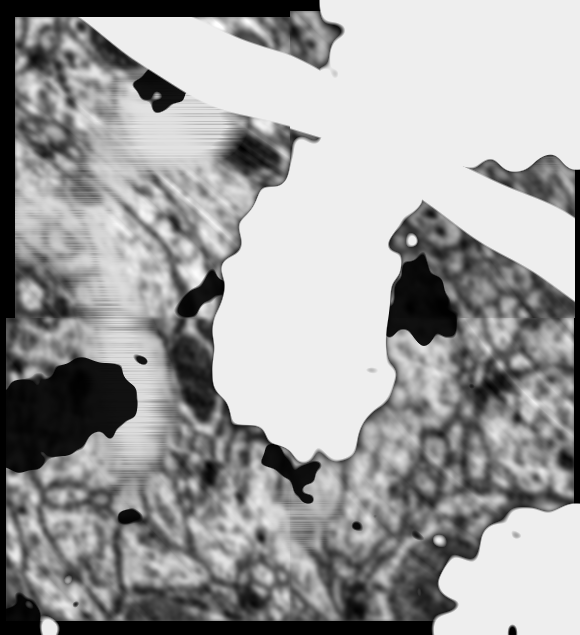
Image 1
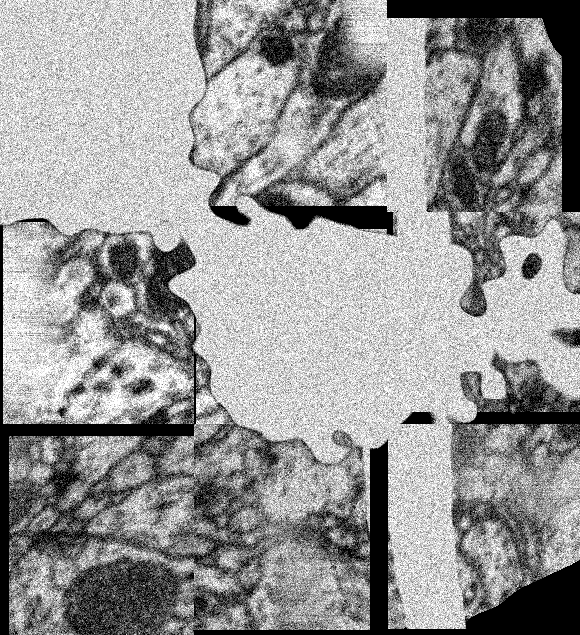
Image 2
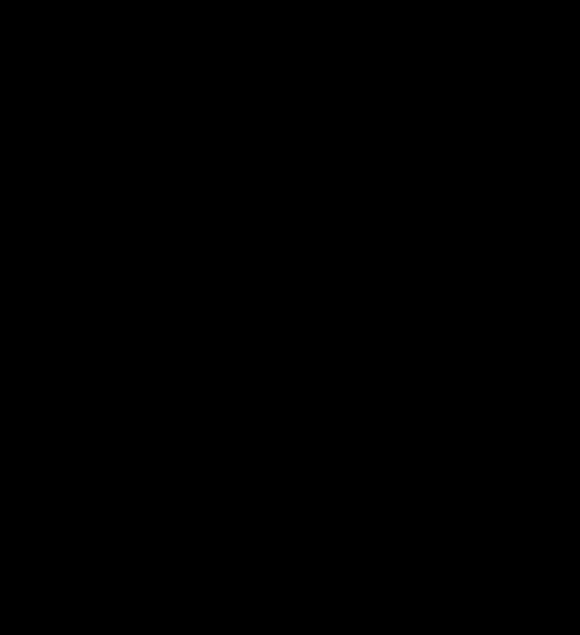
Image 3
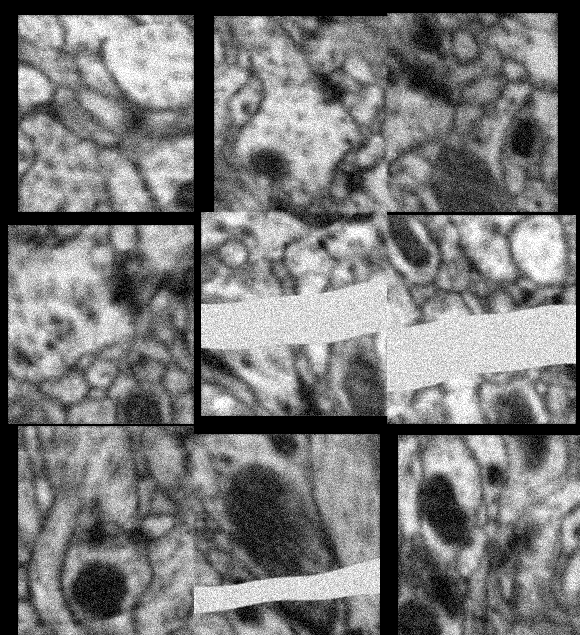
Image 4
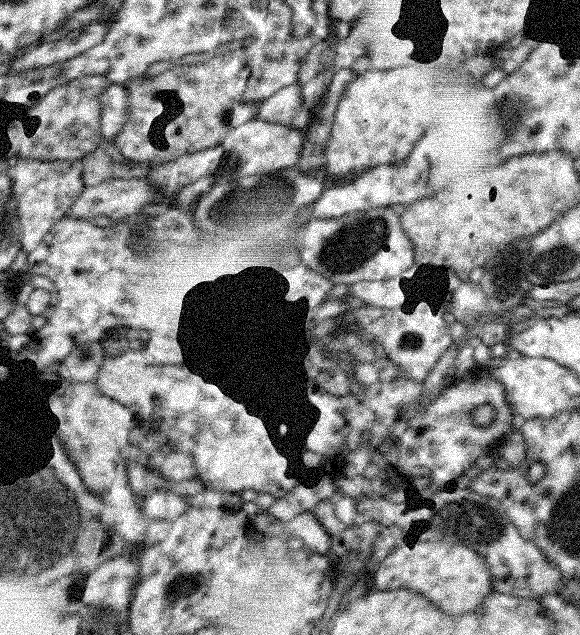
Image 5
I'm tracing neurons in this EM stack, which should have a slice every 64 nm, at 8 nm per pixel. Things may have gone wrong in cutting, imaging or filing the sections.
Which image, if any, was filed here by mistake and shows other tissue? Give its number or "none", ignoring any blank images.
none

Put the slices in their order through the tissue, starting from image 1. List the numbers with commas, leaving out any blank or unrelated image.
1, 5, 2, 4

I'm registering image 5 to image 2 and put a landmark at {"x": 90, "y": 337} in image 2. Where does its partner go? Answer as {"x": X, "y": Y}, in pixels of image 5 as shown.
{"x": 124, "y": 237}

